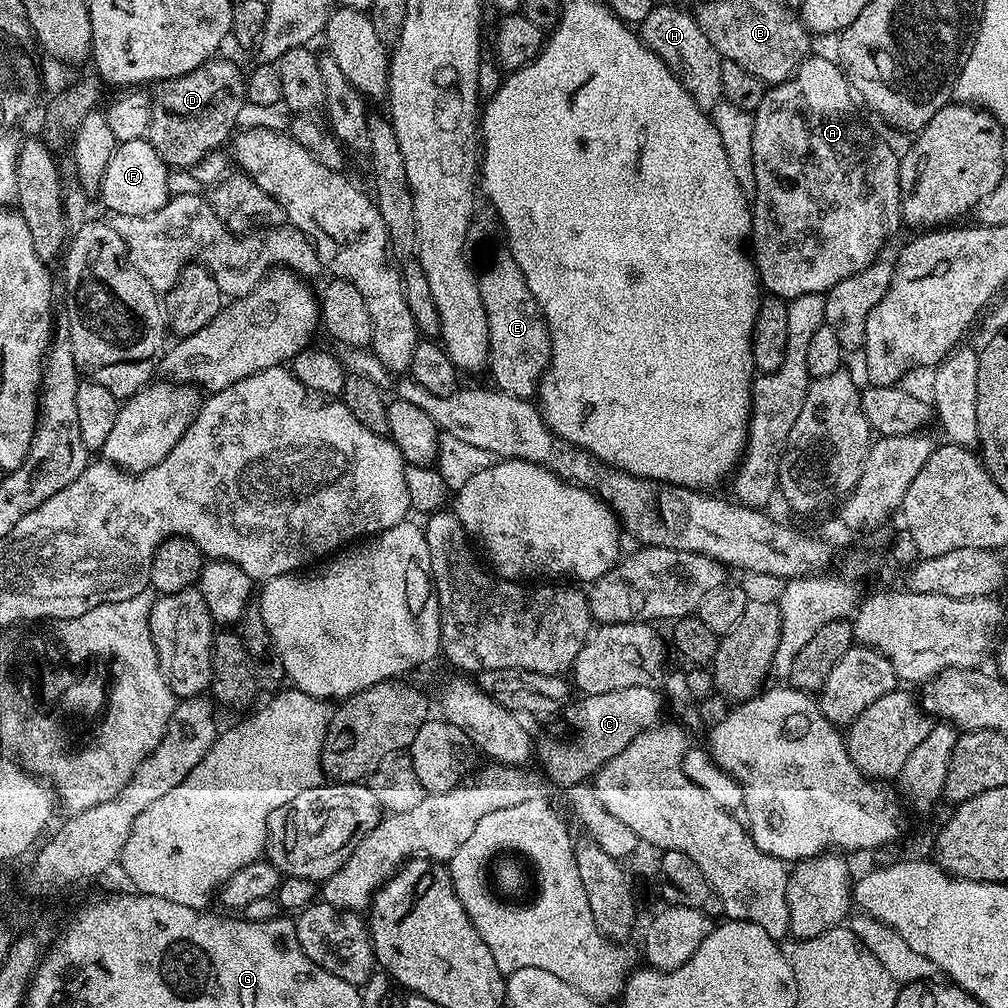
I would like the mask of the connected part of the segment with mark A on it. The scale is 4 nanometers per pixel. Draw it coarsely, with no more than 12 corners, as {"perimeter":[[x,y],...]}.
{"perimeter":[[809,54],[752,113],[765,293],[825,294],[902,228],[900,156]]}

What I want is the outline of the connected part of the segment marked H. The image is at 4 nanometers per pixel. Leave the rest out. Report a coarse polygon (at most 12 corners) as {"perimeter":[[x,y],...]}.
{"perimeter":[[657,3],[638,24],[700,108],[724,94],[722,57],[691,11]]}

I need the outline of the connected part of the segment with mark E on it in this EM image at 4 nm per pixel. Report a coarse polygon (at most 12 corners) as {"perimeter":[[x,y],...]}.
{"perimeter":[[504,254],[479,273],[491,383],[537,395],[552,335]]}

